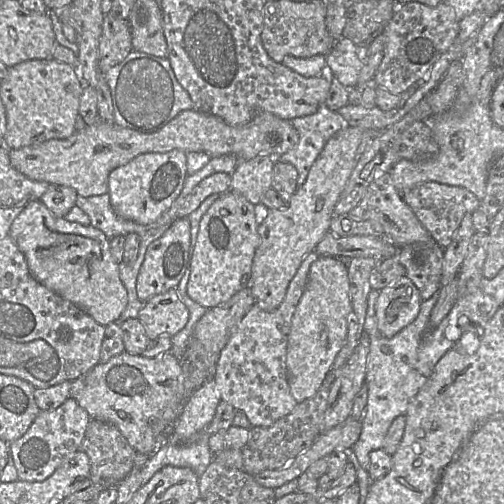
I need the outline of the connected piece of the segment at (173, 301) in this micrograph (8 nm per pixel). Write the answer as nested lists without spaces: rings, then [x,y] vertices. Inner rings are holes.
[[[175,288],[143,302],[138,319],[150,340],[161,335],[175,336],[187,324],[189,310]]]

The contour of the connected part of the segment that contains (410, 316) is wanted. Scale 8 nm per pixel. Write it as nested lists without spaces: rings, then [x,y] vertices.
[[[405,276],[380,290],[376,317],[382,336],[391,338],[409,325],[417,317],[421,301],[417,287]]]

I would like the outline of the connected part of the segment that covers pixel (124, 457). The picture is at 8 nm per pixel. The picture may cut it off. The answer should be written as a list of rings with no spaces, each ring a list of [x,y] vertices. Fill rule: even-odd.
[[[90,419],[79,450],[86,453],[90,461],[90,477],[98,484],[114,487],[121,483],[135,468],[135,453],[123,434],[112,424]]]

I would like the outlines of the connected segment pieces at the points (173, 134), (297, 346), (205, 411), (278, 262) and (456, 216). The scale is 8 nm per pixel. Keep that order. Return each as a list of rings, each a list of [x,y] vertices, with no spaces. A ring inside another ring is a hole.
[[[188,109],[154,132],[139,132],[98,120],[65,139],[10,149],[9,159],[15,169],[32,180],[69,186],[77,195],[89,197],[107,193],[110,172],[140,154],[182,150],[185,153],[205,152],[210,157],[231,154],[243,161],[258,155],[279,157],[293,149],[298,141],[299,134],[290,121],[267,111],[258,112],[246,124],[231,126],[214,115]]]
[[[320,256],[309,270],[304,292],[292,317],[286,369],[290,392],[297,403],[315,396],[343,347],[352,310],[347,267],[337,257]]]
[[[214,379],[206,381],[190,396],[173,424],[171,432],[166,437],[167,443],[159,447],[141,468],[142,484],[146,484],[156,472],[165,466],[189,468],[199,477],[205,472],[213,459],[208,444],[207,428],[212,422],[217,406],[221,401]]]
[[[346,125],[344,129],[332,136],[312,164],[305,182],[293,194],[286,208],[266,209],[261,202],[255,206],[260,242],[254,254],[249,288],[255,304],[261,309],[273,311],[282,303],[289,283],[296,274],[301,262],[309,253],[315,251],[317,244],[330,231],[334,207],[356,164],[359,146],[363,142],[363,132],[364,130],[358,127]]]
[[[434,181],[418,184],[401,193],[401,197],[434,241],[443,249],[452,241],[453,235],[457,231],[463,217],[467,213],[472,214],[481,206],[481,200],[469,190]]]

